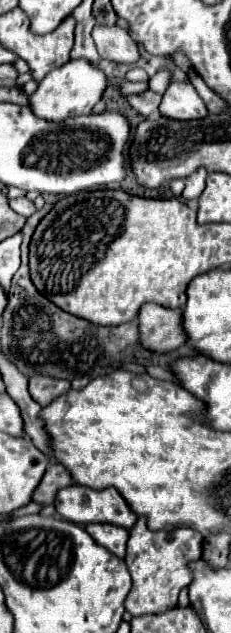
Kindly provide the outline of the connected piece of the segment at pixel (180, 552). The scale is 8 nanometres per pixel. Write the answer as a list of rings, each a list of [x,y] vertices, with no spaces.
[[[138,519],[130,529],[128,549],[126,549],[126,565],[132,575],[132,589],[124,601],[126,611],[132,617],[140,615],[158,615],[168,609],[174,609],[178,603],[178,593],[190,585],[192,571],[188,571],[188,563],[192,559],[202,557],[202,535],[188,527],[176,528],[172,531],[150,531],[146,527],[146,519]]]

